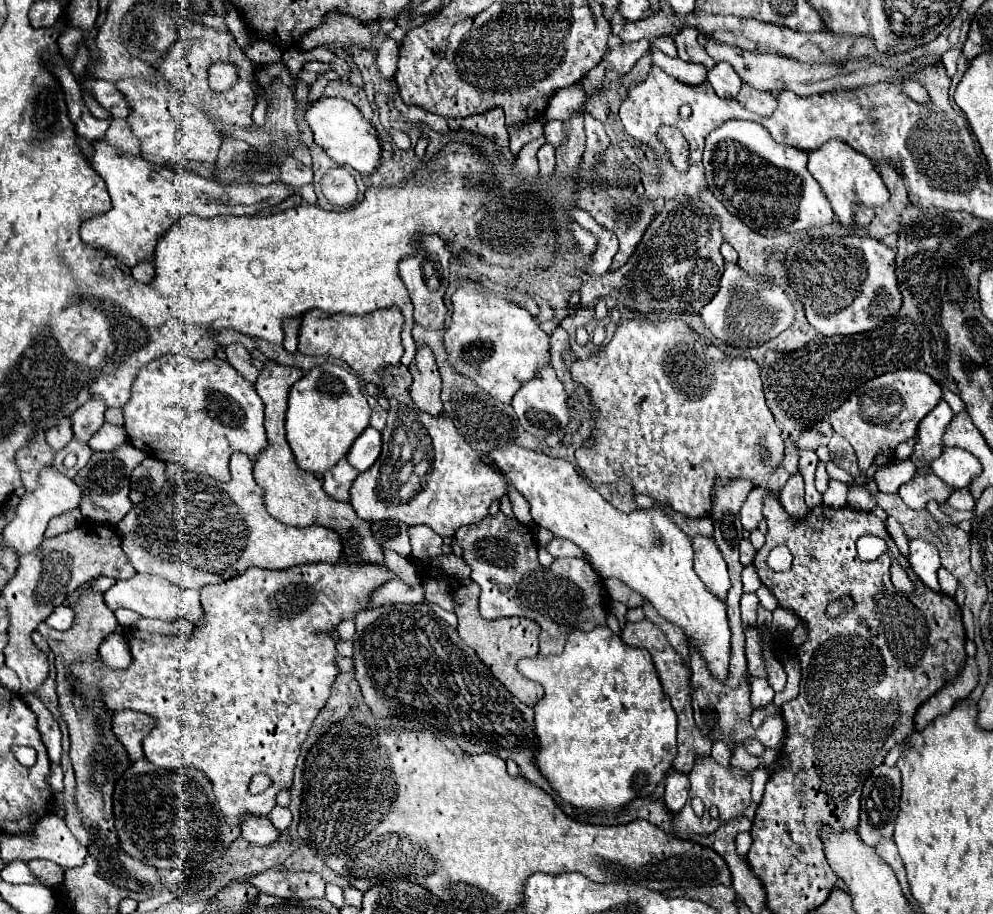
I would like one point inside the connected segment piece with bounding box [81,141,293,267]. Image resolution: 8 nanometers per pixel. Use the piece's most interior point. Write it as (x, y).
(146, 199)

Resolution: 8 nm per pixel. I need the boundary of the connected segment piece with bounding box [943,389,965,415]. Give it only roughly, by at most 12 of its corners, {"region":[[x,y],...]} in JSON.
{"region":[[943,389],[943,399],[955,415],[965,411],[965,403],[959,395]]}

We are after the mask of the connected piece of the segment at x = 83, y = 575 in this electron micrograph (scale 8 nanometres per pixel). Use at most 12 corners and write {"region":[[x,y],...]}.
{"region":[[91,521],[19,559],[3,589],[5,665],[33,693],[49,673],[29,635],[67,591],[135,569]]}

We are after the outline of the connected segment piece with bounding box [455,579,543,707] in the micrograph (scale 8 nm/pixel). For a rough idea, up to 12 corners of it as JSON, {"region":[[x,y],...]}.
{"region":[[459,581],[457,633],[491,673],[533,707],[543,687],[517,671],[539,655],[529,619],[487,621],[479,585]]}

